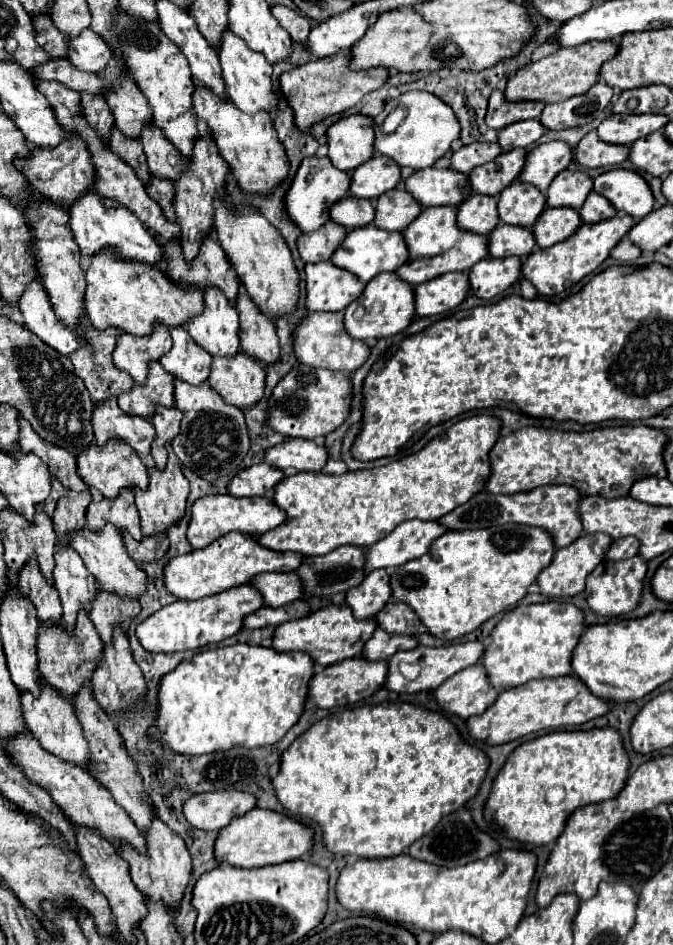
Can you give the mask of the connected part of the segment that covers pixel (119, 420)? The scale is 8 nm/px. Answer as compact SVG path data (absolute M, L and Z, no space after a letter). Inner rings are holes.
M114 396L102 402L94 402L92 426L94 426L94 440L98 444L104 444L104 440L114 436L130 444L140 456L150 452L150 444L154 440L152 422L144 420L142 416L122 412Z

